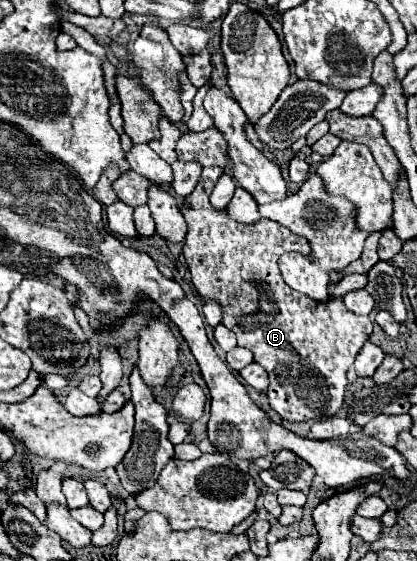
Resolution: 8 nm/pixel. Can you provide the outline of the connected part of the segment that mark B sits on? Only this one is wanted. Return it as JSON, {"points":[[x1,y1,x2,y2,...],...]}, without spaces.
{"points":[[205,168,203,174,201,174,201,178,199,178,197,188,195,188,189,196,185,196,185,198,183,198,183,204,181,204,181,214,185,216,185,222,187,222,187,236,185,236,185,244,183,244,183,256,185,256,185,262,189,264,193,286,195,286,195,290,201,294,203,302,215,300,215,302,221,304,221,308,223,308,223,320,221,320,221,324,227,326,231,332,235,332,237,344,243,346,243,348,247,348,247,350,251,350,253,356,255,356,255,362,261,364,261,366,267,370,267,374,269,374,267,398,269,398,271,408,273,408,279,416,283,416,283,418,289,420,289,422,313,422,313,420,321,420,321,418,333,418,333,416,341,410,341,406,343,406,343,392,345,392,345,388,347,388,347,370,349,370,351,364,355,362,355,356,359,354,361,346,369,340,369,334,371,334,371,330,373,330,373,324,371,324,371,320,369,320,367,316,351,314,351,312,343,306,341,298,331,298,329,302,317,302,317,300,313,300,313,298,309,298,309,296,305,296,305,294,299,294,299,292,291,290,291,288,285,284,285,280,281,278,277,260,279,260,281,254,291,252,291,250,301,252,301,254,309,254,309,244,307,244,307,240,301,238,301,236,297,236,297,234,293,234,293,232,287,230,285,226,281,226,281,224,277,224,277,222,273,222,273,220,267,220,267,218,261,218,259,222,245,226,245,224,239,224,239,222,231,220,225,212,217,212,217,210,209,204,209,194,211,194,213,184,217,182,217,178,219,178,221,174,223,174,223,168]]}

